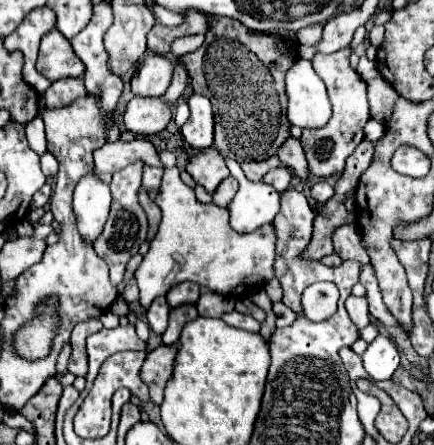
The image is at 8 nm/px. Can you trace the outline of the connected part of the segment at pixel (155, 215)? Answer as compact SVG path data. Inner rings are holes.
M145 190L139 192L139 200L141 200L141 206L143 206L143 210L147 212L147 218L149 218L147 240L150 241L155 237L155 234L157 234L157 226L159 226L161 210L159 210L159 206L157 206L153 200L149 200L149 196L147 196Z

